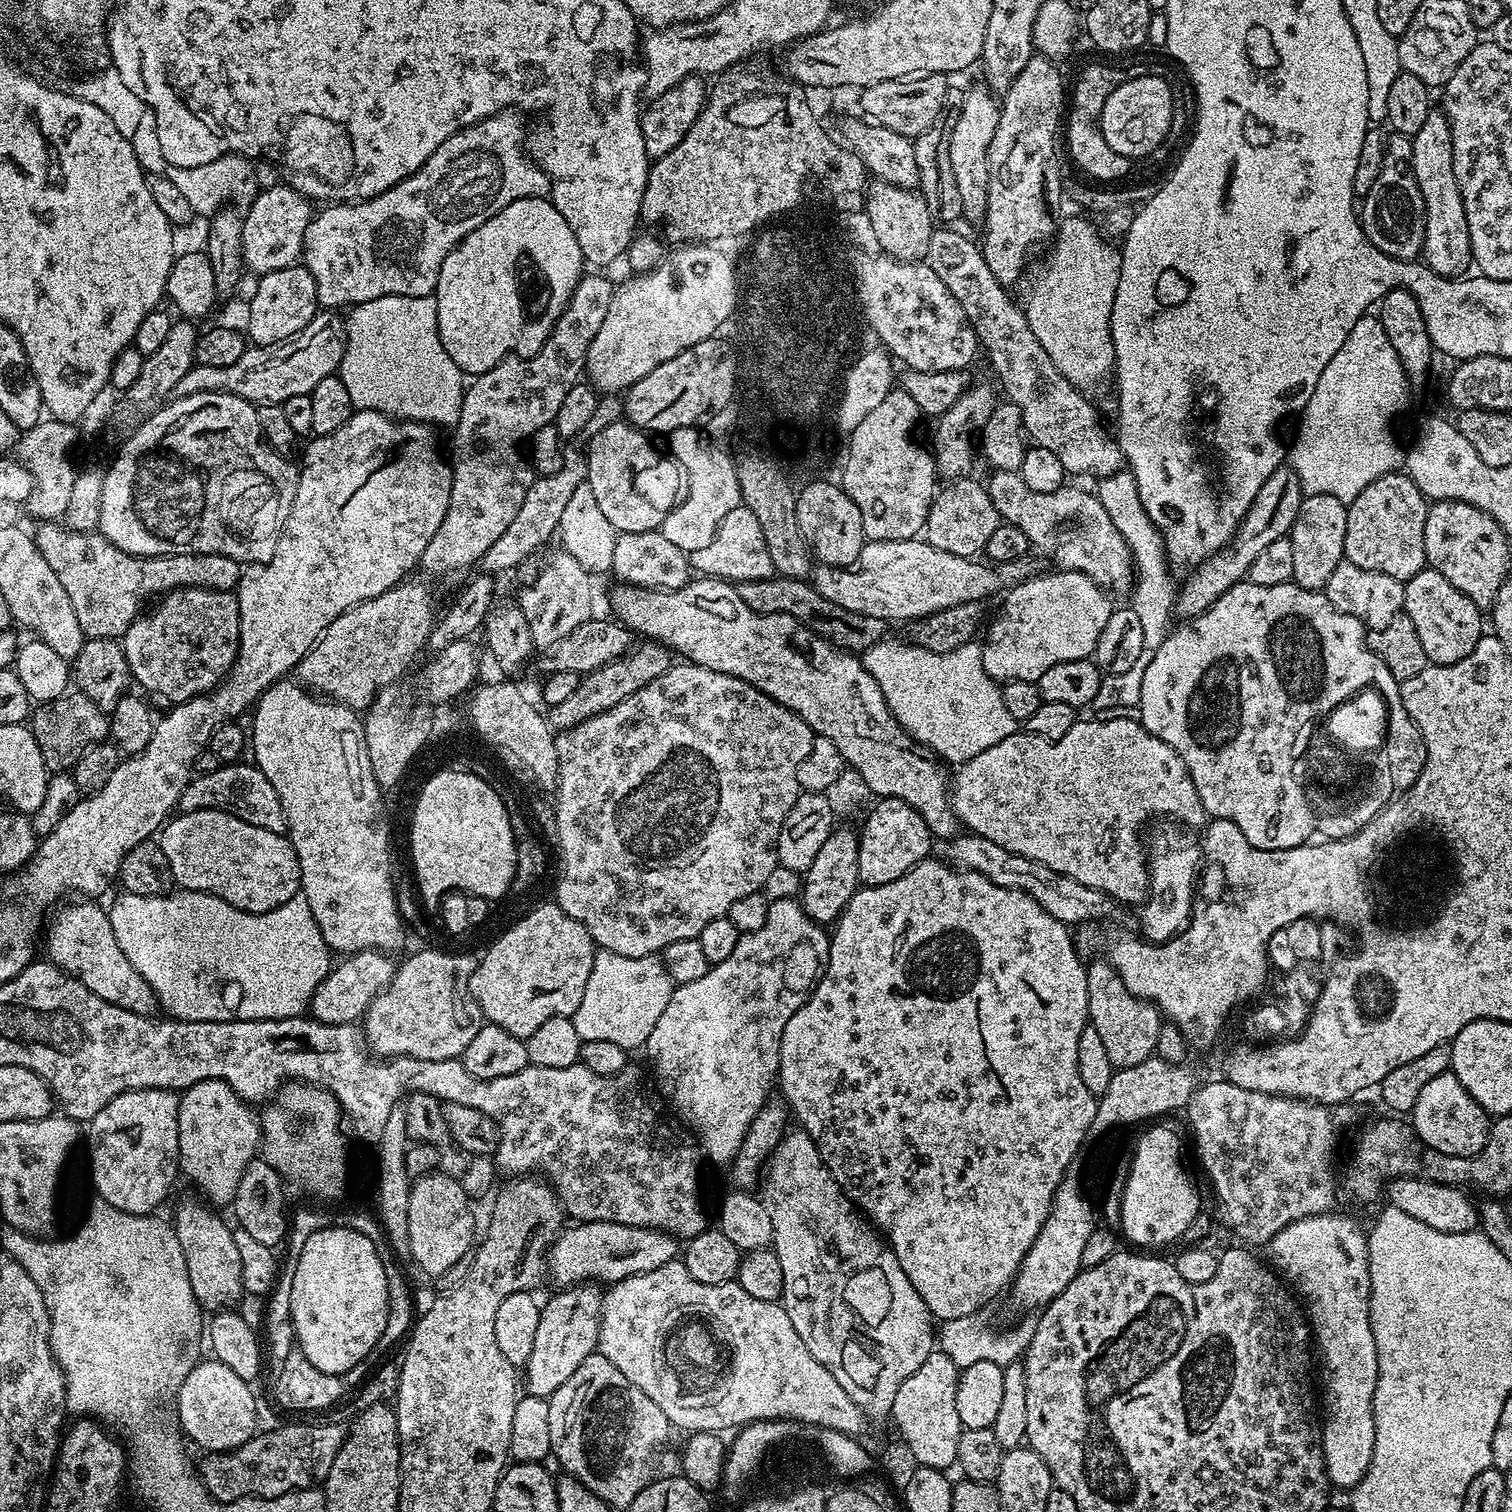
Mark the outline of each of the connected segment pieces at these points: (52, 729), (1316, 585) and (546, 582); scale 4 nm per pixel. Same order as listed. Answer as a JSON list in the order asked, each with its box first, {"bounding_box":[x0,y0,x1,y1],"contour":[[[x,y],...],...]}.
[{"bounding_box":[30,690,110,774],"contour":[[[69,690],[58,698],[37,703],[30,712],[30,729],[41,751],[42,762],[49,773],[55,774],[72,770],[84,752],[96,744],[105,743],[110,736],[110,720],[106,712],[100,709],[86,694],[79,690]]]},{"bounding_box":[1288,494,1348,591],"contour":[[[1332,494],[1305,495],[1298,506],[1298,518],[1288,536],[1290,547],[1294,550],[1294,574],[1292,580],[1306,590],[1321,591],[1334,574],[1334,566],[1344,559],[1346,546],[1346,518],[1348,505],[1343,504]]]},{"bounding_box":[518,550,594,650],"contour":[[[563,550],[557,552],[547,560],[540,574],[521,592],[520,600],[518,599],[518,607],[530,625],[533,647],[538,650],[560,642],[576,626],[591,619],[593,615],[594,594],[591,573],[579,565],[570,553]]]}]

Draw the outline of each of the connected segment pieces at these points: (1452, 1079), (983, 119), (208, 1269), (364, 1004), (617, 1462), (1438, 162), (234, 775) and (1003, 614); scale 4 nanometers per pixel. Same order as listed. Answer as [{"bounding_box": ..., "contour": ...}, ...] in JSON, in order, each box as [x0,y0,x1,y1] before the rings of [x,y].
[{"bounding_box":[1410,1070,1490,1158],"contour":[[[1449,1070],[1431,1078],[1423,1086],[1417,1104],[1410,1113],[1410,1123],[1427,1148],[1433,1148],[1447,1156],[1471,1158],[1477,1156],[1486,1146],[1490,1116]]]},{"bounding_box":[947,87,1001,221],"contour":[[[987,87],[972,88],[960,104],[960,113],[947,133],[950,138],[950,167],[958,182],[958,194],[962,194],[963,219],[983,221],[986,210],[986,194],[990,182],[988,151],[994,142],[994,130],[998,130],[1001,101]]]},{"bounding_box":[174,1196,245,1314],"contour":[[[188,1196],[177,1206],[174,1227],[178,1242],[182,1246],[182,1254],[186,1258],[190,1290],[194,1290],[194,1298],[200,1303],[201,1309],[215,1314],[236,1306],[240,1296],[245,1295],[242,1258],[238,1255],[233,1229],[224,1225],[223,1218],[216,1213],[219,1211],[211,1203],[200,1200]]]},{"bounding_box":[310,950,397,1024],"contour":[[[369,950],[357,952],[335,965],[328,977],[314,990],[310,1005],[311,1019],[322,1024],[350,1024],[359,1021],[372,1005],[378,993],[387,988],[388,983],[396,977],[397,961],[392,961],[387,951]]]},{"bounding_box":[547,1354,670,1510],"contour":[[[593,1354],[554,1390],[552,1396],[547,1397],[550,1406],[550,1446],[552,1456],[571,1479],[577,1480],[582,1486],[586,1486],[602,1502],[606,1502],[614,1510],[626,1510],[638,1494],[657,1475],[656,1451],[664,1444],[664,1439],[670,1433],[670,1425],[666,1414],[658,1410],[655,1402],[650,1402],[610,1358],[599,1354]]]},{"bounding_box":[1412,111,1472,278],"contour":[[[1443,111],[1429,112],[1426,123],[1414,134],[1412,141],[1412,173],[1424,203],[1424,247],[1422,263],[1436,276],[1460,278],[1472,264],[1470,234],[1466,226],[1466,212],[1454,178],[1454,156],[1448,119]]]},{"bounding_box":[178,762,288,836],"contour":[[[247,762],[221,763],[213,773],[205,776],[193,775],[188,781],[186,790],[180,795],[178,805],[181,813],[197,812],[198,810],[218,810],[228,812],[234,818],[242,818],[250,826],[258,826],[270,830],[279,836],[288,830],[286,814],[282,810],[282,802],[278,790],[270,786],[270,778],[262,774],[255,763]]]},{"bounding_box":[982,571,1114,682],"contour":[[[1055,571],[1045,576],[1029,575],[1007,589],[1004,605],[989,626],[988,637],[982,640],[982,666],[986,666],[992,680],[1039,682],[1050,666],[1086,660],[1095,653],[1096,637],[1092,634],[1106,627],[1114,607],[1113,597],[1086,574]]]}]

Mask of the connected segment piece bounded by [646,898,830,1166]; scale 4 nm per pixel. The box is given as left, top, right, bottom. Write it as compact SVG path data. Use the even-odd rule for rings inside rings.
M799 899L771 901L766 922L758 930L743 933L723 962L711 965L698 982L673 987L662 1018L650 1030L646 1053L656 1066L656 1084L692 1127L703 1155L714 1163L731 1165L752 1120L764 1107L768 1088L779 1071L782 1030L786 1030L794 1010L807 1002L827 968L829 939L829 933L808 917Z

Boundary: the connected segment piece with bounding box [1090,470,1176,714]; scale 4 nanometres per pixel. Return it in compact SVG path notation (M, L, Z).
M1121 470L1114 475L1103 477L1096 486L1096 493L1102 506L1105 507L1108 520L1126 539L1131 548L1133 567L1135 570L1133 590L1130 594L1130 607L1138 615L1142 627L1142 647L1140 656L1129 670L1121 674L1103 675L1100 680L1098 693L1091 702L1091 709L1098 714L1109 712L1126 712L1128 708L1139 707L1142 694L1142 681L1146 668L1165 641L1172 628L1176 584L1172 582L1168 574L1170 569L1167 552L1164 548L1164 537L1153 525L1152 520L1142 506L1141 498L1138 496L1137 482L1132 473Z

